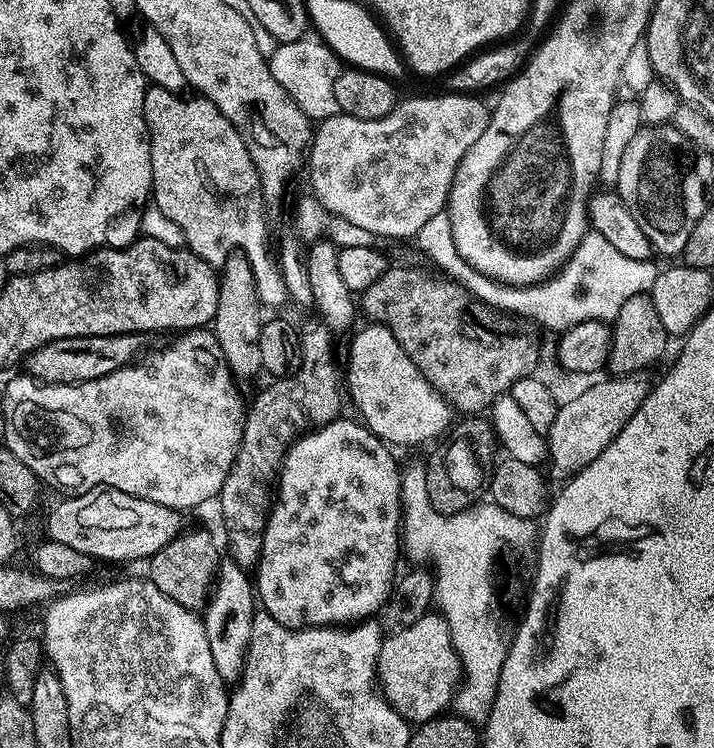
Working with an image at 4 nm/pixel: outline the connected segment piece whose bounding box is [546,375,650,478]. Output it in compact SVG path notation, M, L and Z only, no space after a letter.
M639 375L623 376L621 378L607 378L600 380L597 384L589 386L585 392L577 394L573 400L568 400L559 405L556 410L556 417L546 434L547 459L551 462L552 468L563 478L571 477L581 472L630 422L630 418L642 406L644 399L650 391L649 381L640 379Z

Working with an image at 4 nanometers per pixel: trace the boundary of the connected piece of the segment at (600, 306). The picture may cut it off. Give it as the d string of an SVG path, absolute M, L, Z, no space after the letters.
M447 211L439 212L434 215L434 217L430 218L429 221L425 223L424 226L419 231L419 234L414 238L415 244L417 243L421 252L432 262L439 271L442 271L446 276L448 276L451 280L457 280L469 293L471 293L473 299L475 301L480 301L496 310L506 310L508 312L517 312L520 316L529 316L532 320L537 320L538 323L541 324L544 328L557 328L557 330L563 330L565 328L573 328L574 326L578 326L578 322L590 322L591 320L603 320L605 322L611 322L615 320L616 315L618 314L618 310L622 310L622 305L626 303L630 298L634 298L635 296L641 294L651 293L652 287L654 286L654 278L656 277L656 273L658 271L657 265L652 265L653 261L651 259L647 260L635 260L634 258L626 258L626 254L621 254L619 250L614 250L614 246L610 246L610 242L606 242L606 238L602 238L602 234L598 234L597 232L593 232L591 230L585 232L584 237L582 238L582 242L576 249L574 250L574 254L569 258L569 260L562 265L559 270L548 277L546 280L541 280L538 284L525 284L525 285L511 285L511 284L503 284L498 280L494 280L489 278L488 276L482 274L481 271L474 270L472 266L458 252L458 248L454 246L453 242L453 227L450 226L450 218L447 214Z

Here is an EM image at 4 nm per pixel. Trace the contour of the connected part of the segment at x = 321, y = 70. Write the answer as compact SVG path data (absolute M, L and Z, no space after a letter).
M305 38L277 44L274 54L267 57L270 74L274 74L274 82L290 94L290 98L306 114L308 119L319 122L337 115L340 112L337 99L334 98L334 82L338 82L338 74L342 71L342 60L320 38Z

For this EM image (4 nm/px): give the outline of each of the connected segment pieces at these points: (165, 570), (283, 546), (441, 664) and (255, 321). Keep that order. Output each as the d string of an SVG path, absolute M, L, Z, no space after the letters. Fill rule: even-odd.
M192 528L189 532L181 531L172 541L167 542L146 560L148 566L146 579L154 586L158 586L158 590L162 590L166 598L174 598L178 606L200 610L206 603L217 563L216 544L212 541L211 534L203 532L200 528Z
M337 418L305 431L295 442L289 444L284 454L284 463L278 469L278 502L273 503L272 511L268 514L268 524L264 528L264 541L260 550L260 558L254 568L254 591L262 605L263 611L268 612L282 626L287 628L323 628L325 626L344 626L349 621L356 622L361 617L368 618L385 607L386 601L394 587L392 571L396 568L396 550L400 548L398 531L400 512L402 516L402 472L396 469L396 460L392 457L393 449L379 440L369 428L355 419L344 420ZM351 604L361 604L360 612L352 608L348 616L340 612L340 608L348 608Z
M429 614L418 618L418 622L406 624L395 629L393 636L384 636L380 647L380 657L376 663L378 683L384 697L398 710L402 719L419 726L436 716L447 713L455 701L462 684L462 667L457 641L454 639L448 621L440 614Z
M243 254L229 256L222 266L222 279L219 281L217 312L214 314L210 331L215 336L220 355L229 371L237 381L248 380L251 376L261 375L262 354L256 343L260 337L262 323L262 305L260 297L256 295L256 279L252 274L250 262Z

